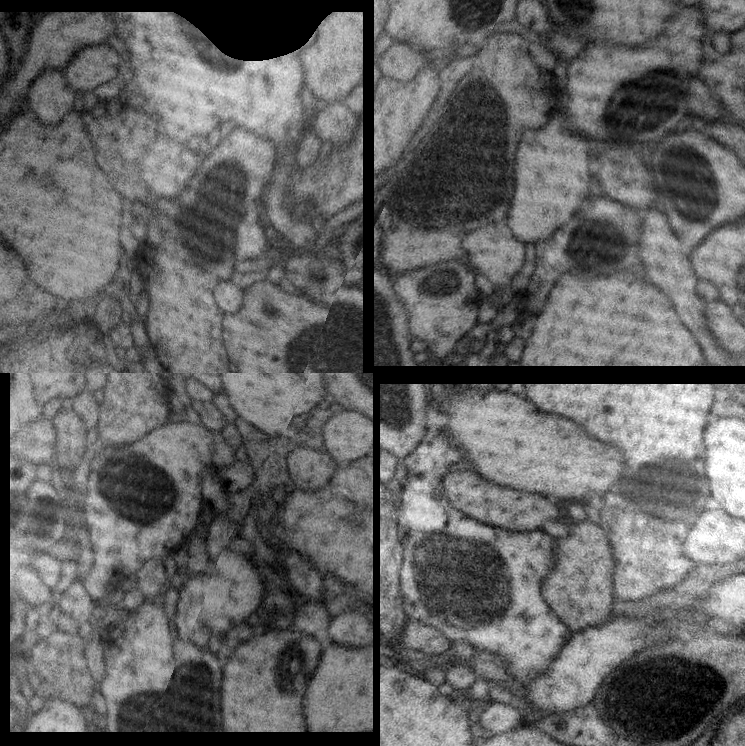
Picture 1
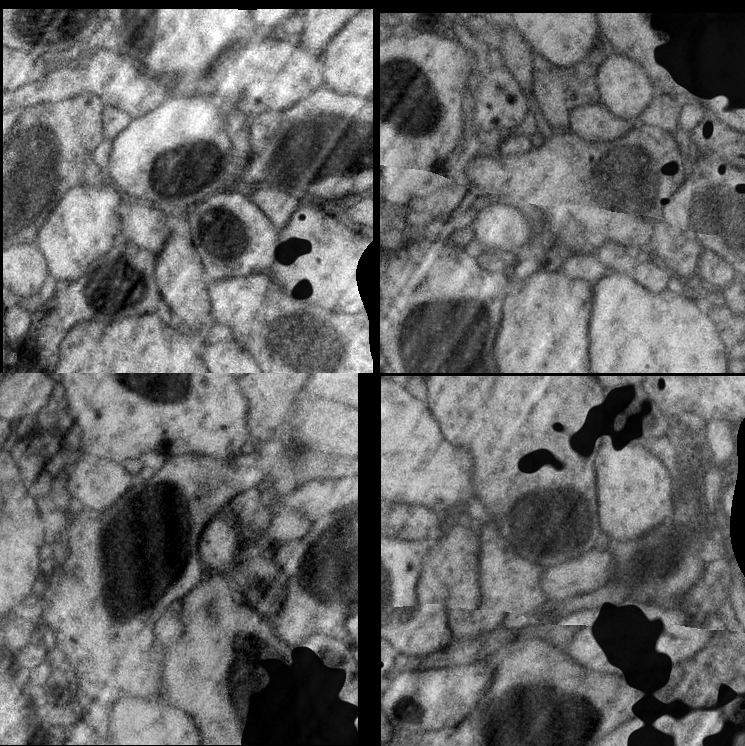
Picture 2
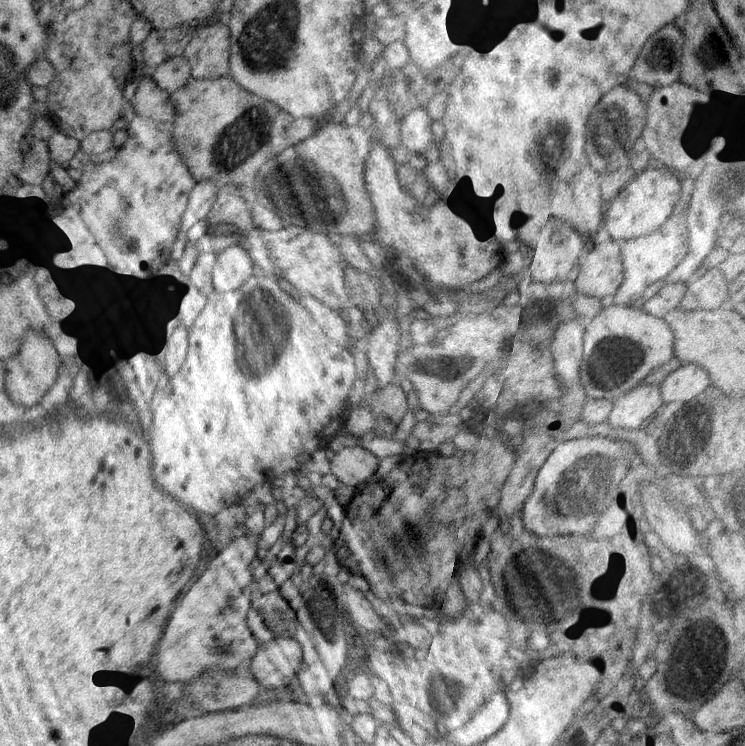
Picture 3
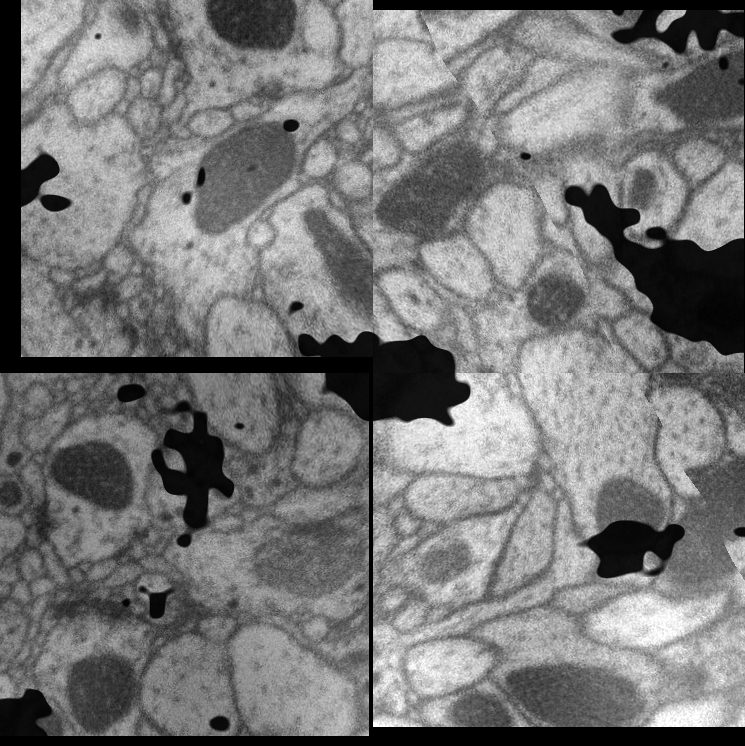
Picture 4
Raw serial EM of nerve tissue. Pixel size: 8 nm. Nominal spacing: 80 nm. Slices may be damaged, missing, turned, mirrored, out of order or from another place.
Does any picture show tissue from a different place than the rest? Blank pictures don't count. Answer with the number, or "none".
3

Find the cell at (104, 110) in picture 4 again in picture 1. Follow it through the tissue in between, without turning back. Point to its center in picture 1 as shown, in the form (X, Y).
(53, 97)

